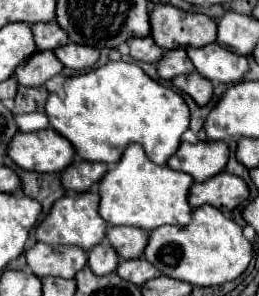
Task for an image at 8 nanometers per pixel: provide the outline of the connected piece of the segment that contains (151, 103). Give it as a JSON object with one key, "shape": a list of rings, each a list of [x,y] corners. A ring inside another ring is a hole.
{"shape":[[[127,61],[107,63],[89,73],[65,79],[63,89],[49,95],[45,113],[49,115],[51,127],[73,143],[77,155],[81,155],[87,161],[103,161],[107,165],[117,163],[129,143],[141,143],[153,163],[165,165],[167,159],[173,153],[177,153],[177,147],[181,145],[181,135],[189,129],[191,121],[189,107],[177,91],[157,83],[139,65]]]}

